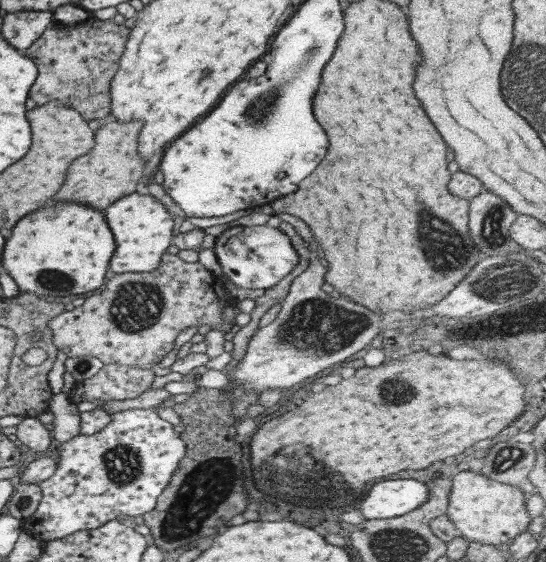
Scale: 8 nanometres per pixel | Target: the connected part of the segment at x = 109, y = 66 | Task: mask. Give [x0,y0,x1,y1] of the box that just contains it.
[22,16,129,120]

